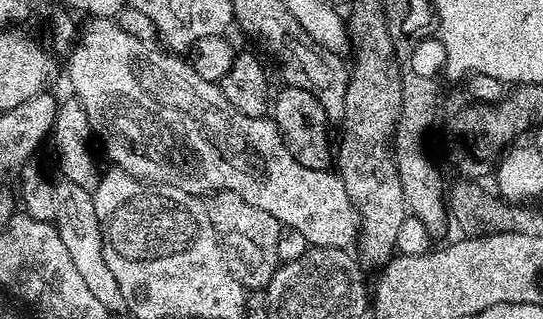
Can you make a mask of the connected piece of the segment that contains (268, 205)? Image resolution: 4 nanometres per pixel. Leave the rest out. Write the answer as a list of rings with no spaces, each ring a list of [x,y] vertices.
[[[93,17],[84,20],[84,22],[83,34],[79,37],[79,46],[72,51],[71,58],[67,61],[67,77],[71,80],[72,91],[75,92],[72,93],[74,100],[79,101],[81,107],[85,107],[85,115],[89,115],[91,132],[97,138],[97,141],[103,144],[103,149],[107,152],[107,157],[111,160],[110,164],[112,166],[125,170],[126,173],[139,178],[140,181],[177,187],[186,193],[210,195],[221,191],[233,191],[237,195],[241,195],[241,199],[245,199],[245,203],[253,203],[253,207],[268,212],[284,228],[293,229],[299,233],[307,241],[305,243],[312,248],[325,246],[334,249],[347,249],[356,242],[360,227],[359,218],[349,197],[347,197],[347,191],[345,191],[344,183],[339,175],[327,169],[302,167],[301,163],[297,163],[289,155],[289,151],[280,137],[279,128],[276,127],[276,123],[272,118],[241,115],[241,111],[237,111],[237,107],[233,107],[233,103],[229,103],[229,99],[225,99],[225,95],[216,82],[201,79],[201,75],[197,75],[197,71],[190,63],[184,58],[183,61],[179,58],[182,56],[171,51],[164,51],[159,47],[141,43],[137,39],[133,39],[133,35],[125,35],[125,31],[121,31],[118,20],[110,17]]]

